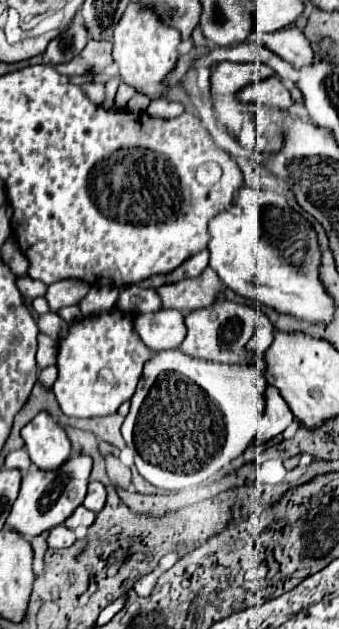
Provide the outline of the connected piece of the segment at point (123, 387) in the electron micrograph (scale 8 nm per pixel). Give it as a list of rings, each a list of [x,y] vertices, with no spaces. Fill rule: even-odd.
[[[111,308],[69,324],[67,336],[59,340],[55,362],[59,376],[53,384],[55,398],[65,416],[107,416],[115,414],[123,402],[131,400],[143,378],[143,366],[151,360],[151,350],[137,336],[133,318],[133,314]]]

